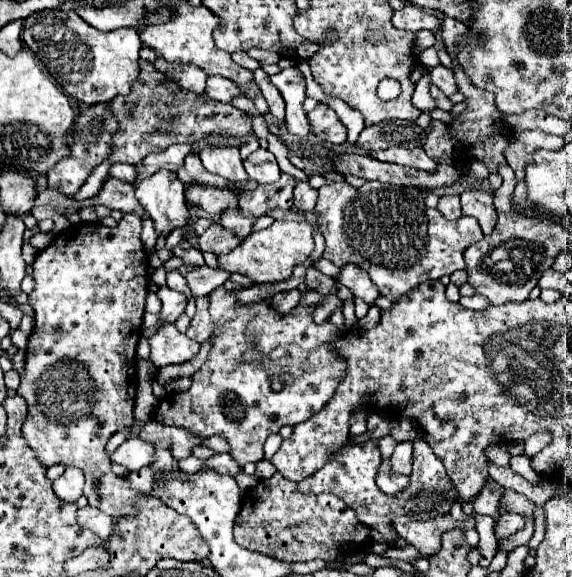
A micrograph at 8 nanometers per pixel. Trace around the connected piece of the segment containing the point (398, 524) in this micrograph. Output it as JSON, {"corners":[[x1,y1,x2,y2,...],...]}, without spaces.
{"corners":[[451,515,435,517,431,521,411,521,409,517,397,517,393,525,399,537,403,537,409,545,419,549,423,557,431,557,441,549,441,535,445,533,445,529,473,529,475,515,471,515,467,521,455,521]]}

